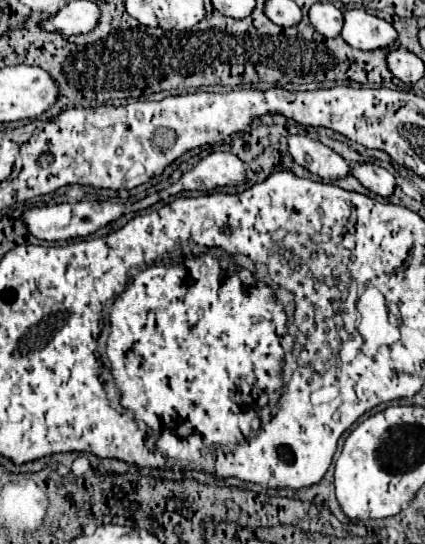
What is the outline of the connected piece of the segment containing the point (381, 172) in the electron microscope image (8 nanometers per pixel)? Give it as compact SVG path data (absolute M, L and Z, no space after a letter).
M357 163L351 165L351 175L361 181L363 187L367 187L371 193L379 197L391 197L395 191L395 177L387 169L373 165L373 163Z

